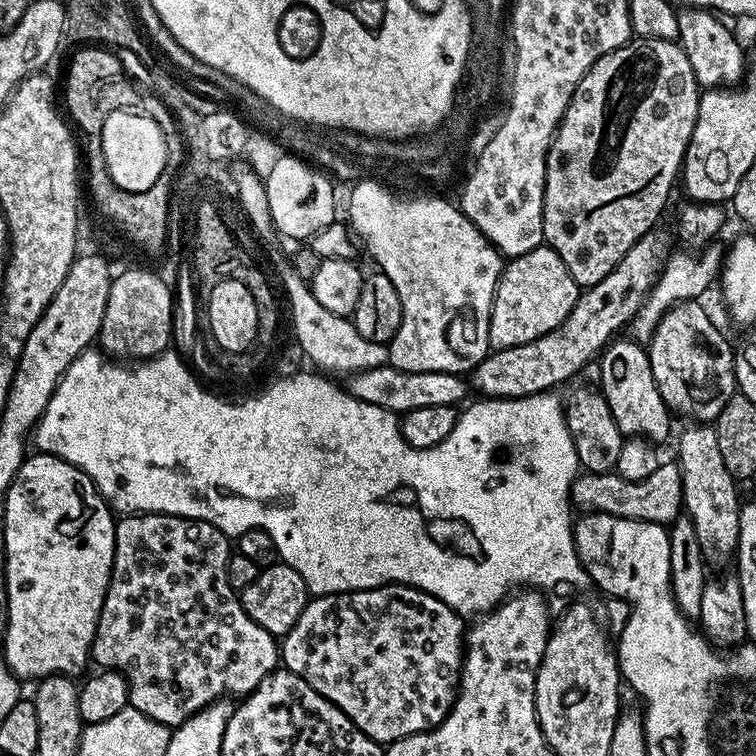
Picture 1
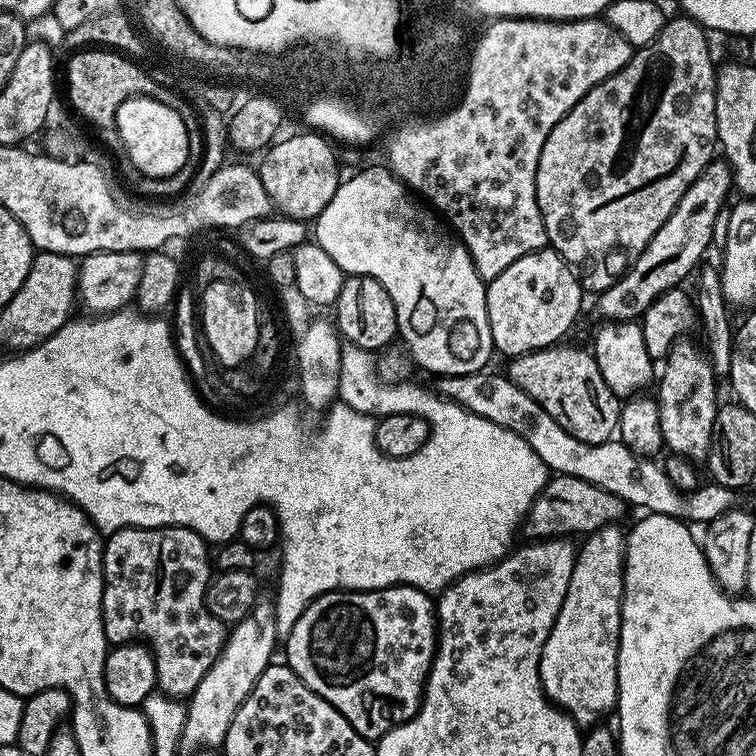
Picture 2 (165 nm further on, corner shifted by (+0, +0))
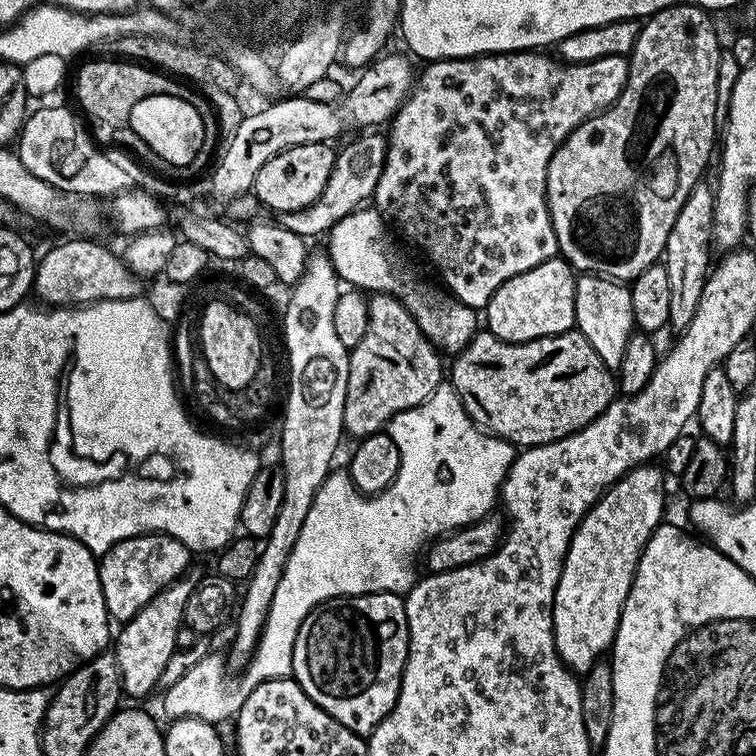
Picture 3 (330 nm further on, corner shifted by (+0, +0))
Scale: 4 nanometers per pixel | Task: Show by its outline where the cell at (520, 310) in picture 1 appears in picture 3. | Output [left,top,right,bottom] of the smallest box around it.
[486,258,577,344]

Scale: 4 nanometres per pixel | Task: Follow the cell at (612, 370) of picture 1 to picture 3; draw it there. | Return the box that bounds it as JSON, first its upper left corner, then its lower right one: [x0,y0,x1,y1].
[575,275,634,369]

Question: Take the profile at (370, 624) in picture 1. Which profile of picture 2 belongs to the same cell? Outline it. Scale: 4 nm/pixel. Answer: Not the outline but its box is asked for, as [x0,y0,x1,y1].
[286,584,438,742]

